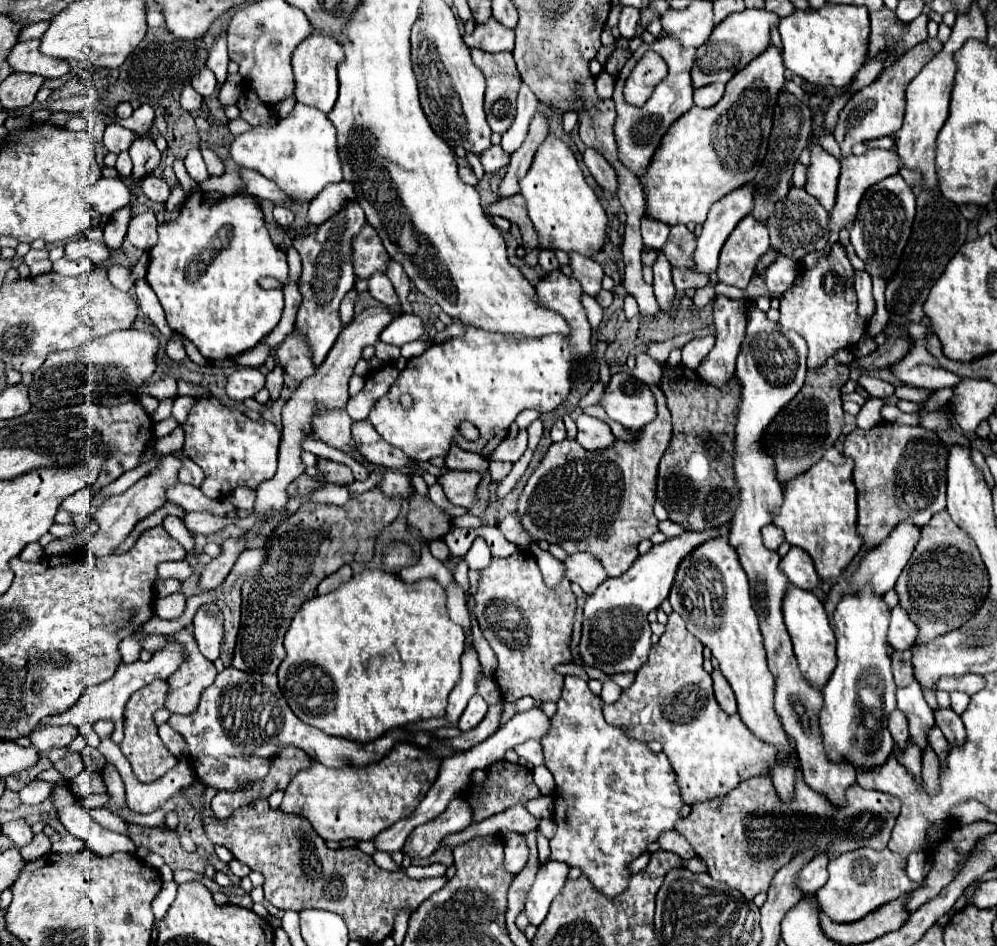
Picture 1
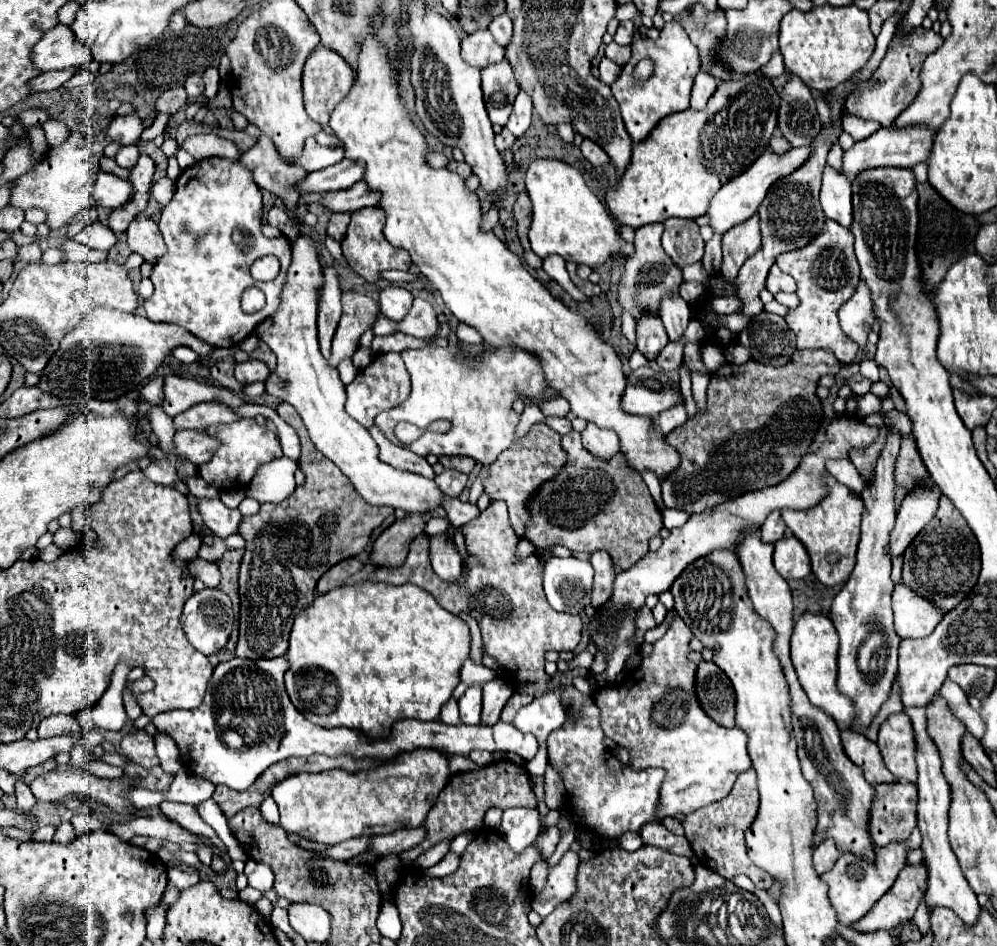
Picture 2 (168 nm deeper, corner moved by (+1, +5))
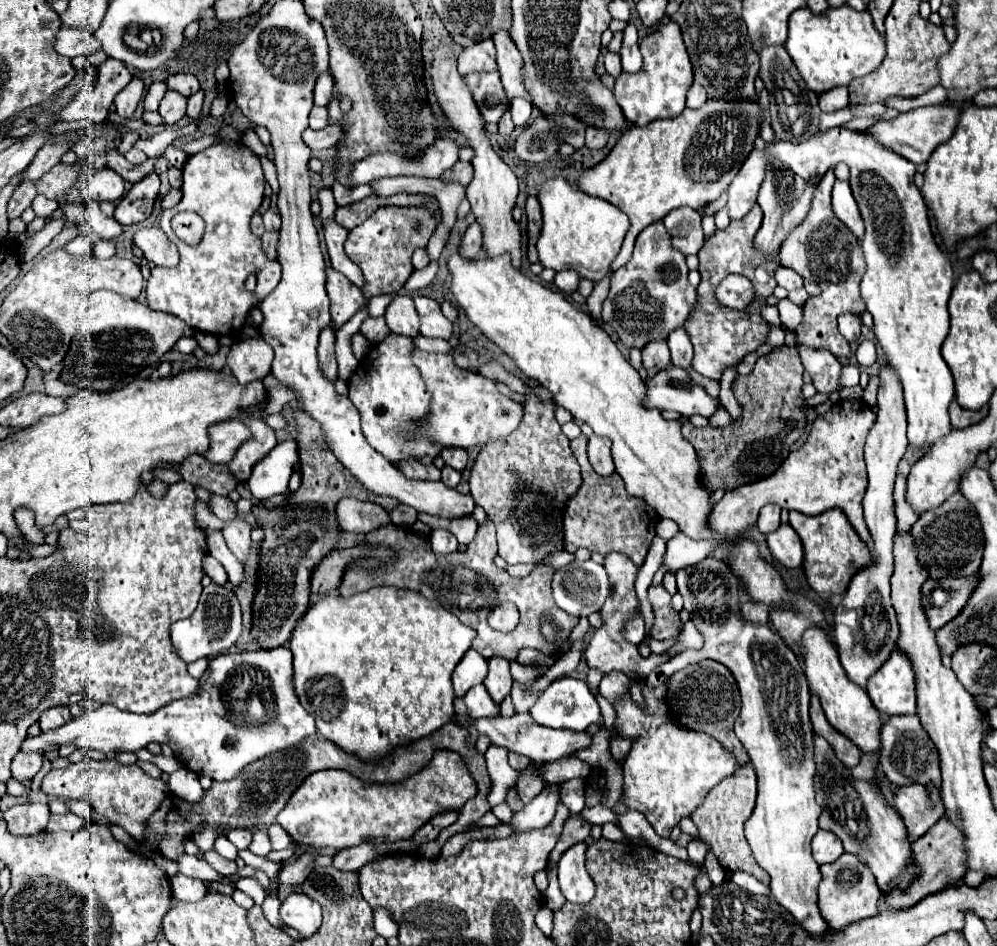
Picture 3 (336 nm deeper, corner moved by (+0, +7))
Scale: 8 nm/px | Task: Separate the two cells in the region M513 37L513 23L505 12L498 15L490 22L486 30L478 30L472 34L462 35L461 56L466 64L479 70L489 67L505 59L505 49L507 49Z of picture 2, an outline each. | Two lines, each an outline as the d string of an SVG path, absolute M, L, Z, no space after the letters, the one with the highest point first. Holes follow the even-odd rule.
M505 12L490 22L488 30L490 30L491 36L494 36L496 43L504 50L507 49L513 37L513 23Z
M490 30L462 35L461 56L466 64L479 70L505 59L505 50L491 36Z

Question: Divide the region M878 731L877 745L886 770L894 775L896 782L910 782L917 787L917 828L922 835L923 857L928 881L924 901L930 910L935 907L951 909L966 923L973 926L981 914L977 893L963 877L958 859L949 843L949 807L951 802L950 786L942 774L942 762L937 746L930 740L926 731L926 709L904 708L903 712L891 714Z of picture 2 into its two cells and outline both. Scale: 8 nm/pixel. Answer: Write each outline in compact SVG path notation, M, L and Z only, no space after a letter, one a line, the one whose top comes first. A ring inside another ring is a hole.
M904 708L904 713L910 717L917 742L917 828L922 835L923 857L927 870L928 881L924 901L930 910L935 907L951 909L966 923L973 926L977 923L981 914L981 905L978 904L977 893L972 891L970 884L963 877L958 859L955 857L952 846L949 843L949 807L951 802L950 786L942 774L942 762L937 746L930 740L926 731L926 709Z
M897 712L891 714L878 731L877 745L882 755L886 770L894 775L896 782L910 782L916 784L917 780L917 742L914 734L913 723L907 713Z

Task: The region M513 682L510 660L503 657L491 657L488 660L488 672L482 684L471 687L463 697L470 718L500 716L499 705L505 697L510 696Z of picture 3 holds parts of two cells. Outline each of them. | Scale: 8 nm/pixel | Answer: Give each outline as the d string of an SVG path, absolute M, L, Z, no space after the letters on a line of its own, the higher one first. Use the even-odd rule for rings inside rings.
M491 657L488 660L488 672L484 681L482 681L482 685L485 685L491 700L496 705L500 705L505 697L510 696L513 682L510 660L503 657Z
M477 684L471 687L465 693L463 701L470 718L482 719L500 716L500 707L491 700L485 685Z

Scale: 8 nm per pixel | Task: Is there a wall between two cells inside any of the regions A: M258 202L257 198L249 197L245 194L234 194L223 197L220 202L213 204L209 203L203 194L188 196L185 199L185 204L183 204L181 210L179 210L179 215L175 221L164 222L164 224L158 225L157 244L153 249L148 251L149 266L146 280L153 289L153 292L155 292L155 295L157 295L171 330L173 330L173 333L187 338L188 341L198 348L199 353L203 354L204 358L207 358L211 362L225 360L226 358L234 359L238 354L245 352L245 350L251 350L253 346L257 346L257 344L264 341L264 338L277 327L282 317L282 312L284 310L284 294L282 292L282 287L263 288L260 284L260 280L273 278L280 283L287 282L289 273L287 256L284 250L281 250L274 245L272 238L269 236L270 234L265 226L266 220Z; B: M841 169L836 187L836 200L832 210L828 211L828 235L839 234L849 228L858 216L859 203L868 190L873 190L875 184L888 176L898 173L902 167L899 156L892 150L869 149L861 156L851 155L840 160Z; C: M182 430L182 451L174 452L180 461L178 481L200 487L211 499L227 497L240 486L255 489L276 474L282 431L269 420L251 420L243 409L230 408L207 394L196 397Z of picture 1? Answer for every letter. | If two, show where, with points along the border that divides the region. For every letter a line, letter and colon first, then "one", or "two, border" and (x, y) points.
A: one
B: one
C: two, border (181, 451), (190, 457), (202, 470), (203, 479), (200, 486)

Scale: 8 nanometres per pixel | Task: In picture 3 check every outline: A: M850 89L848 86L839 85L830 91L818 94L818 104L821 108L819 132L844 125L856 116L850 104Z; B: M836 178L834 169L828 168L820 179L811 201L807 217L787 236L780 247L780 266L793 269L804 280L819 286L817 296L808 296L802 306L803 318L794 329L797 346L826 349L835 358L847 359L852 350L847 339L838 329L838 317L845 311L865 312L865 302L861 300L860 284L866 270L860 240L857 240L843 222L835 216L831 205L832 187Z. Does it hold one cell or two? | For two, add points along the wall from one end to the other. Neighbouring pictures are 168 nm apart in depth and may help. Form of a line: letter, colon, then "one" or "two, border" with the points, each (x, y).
A: two, border (849, 105), (834, 111), (822, 112)
B: one

